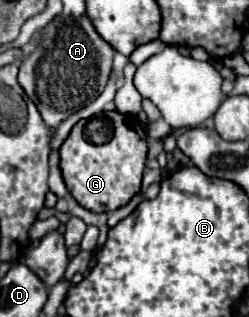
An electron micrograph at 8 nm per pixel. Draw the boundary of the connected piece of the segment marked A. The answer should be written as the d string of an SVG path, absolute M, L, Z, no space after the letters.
M88 16L80 18L54 18L48 26L48 38L20 64L18 82L36 104L44 124L58 128L68 116L92 104L104 90L110 70L114 48L100 38Z

